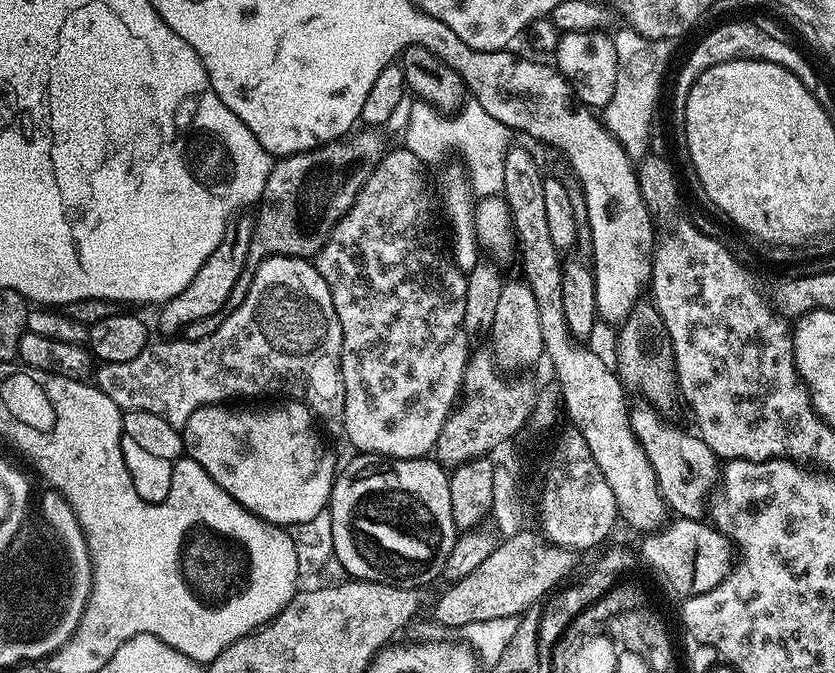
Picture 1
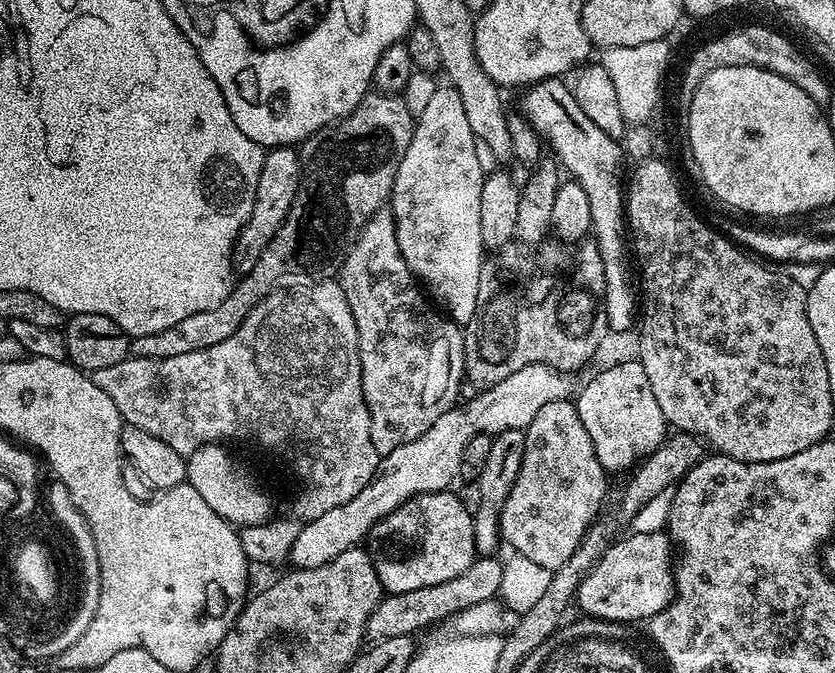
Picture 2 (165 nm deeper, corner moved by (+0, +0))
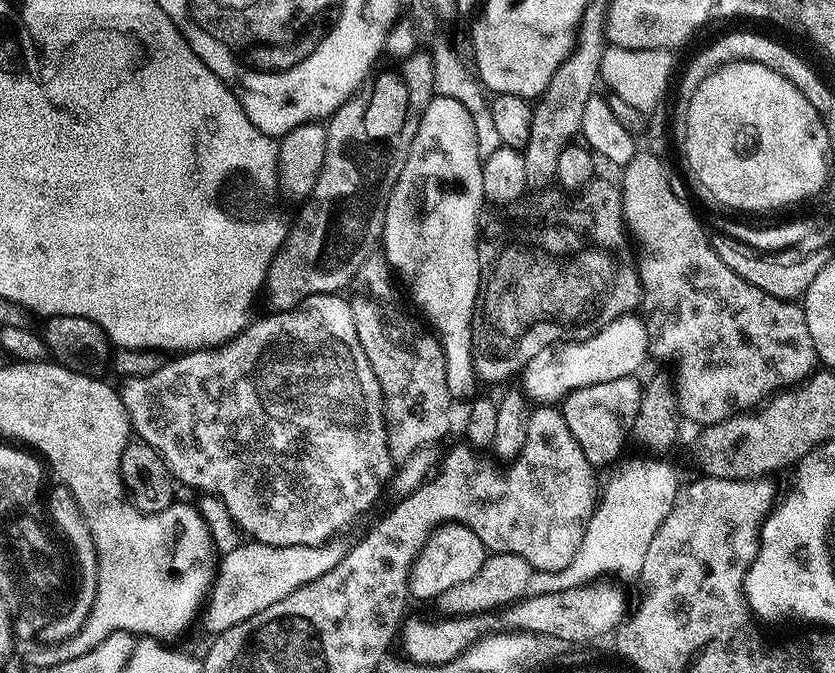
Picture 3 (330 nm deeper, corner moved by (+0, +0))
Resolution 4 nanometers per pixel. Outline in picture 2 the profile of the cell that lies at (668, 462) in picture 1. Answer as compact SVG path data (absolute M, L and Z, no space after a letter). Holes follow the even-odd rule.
M636 358L602 369L581 390L580 397L575 397L574 403L582 426L586 426L586 434L590 434L590 442L594 442L598 462L610 474L629 471L664 443L670 432L662 406L658 406L658 398L654 398L650 378L646 378L646 370Z

